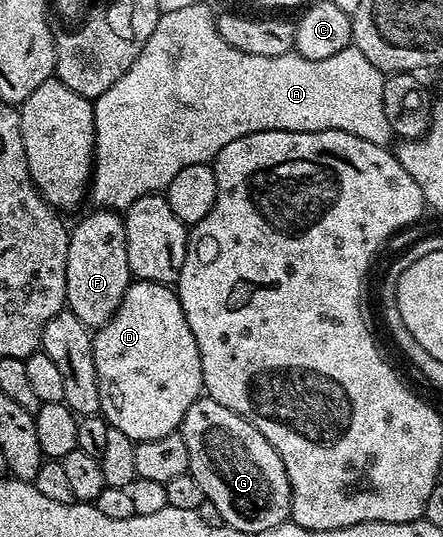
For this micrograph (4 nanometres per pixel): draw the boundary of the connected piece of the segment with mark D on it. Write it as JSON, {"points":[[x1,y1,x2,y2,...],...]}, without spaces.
{"points":[[131,281,124,300,120,300,120,308,116,308,108,324,97,327,93,339,102,417,134,443,160,440,160,436,175,433,188,408,192,408,204,390,200,348,196,348,196,336,192,336,192,328,188,328,177,293,164,282]]}

